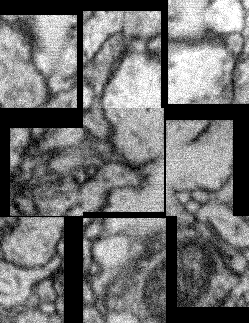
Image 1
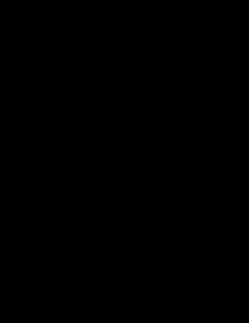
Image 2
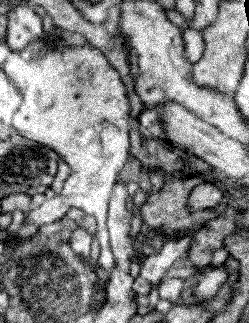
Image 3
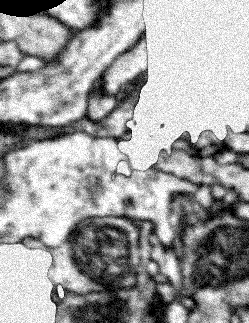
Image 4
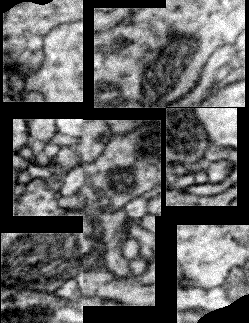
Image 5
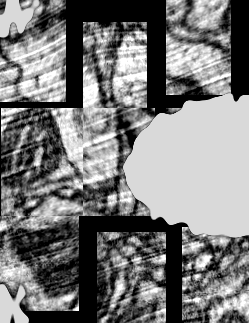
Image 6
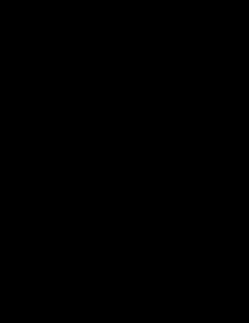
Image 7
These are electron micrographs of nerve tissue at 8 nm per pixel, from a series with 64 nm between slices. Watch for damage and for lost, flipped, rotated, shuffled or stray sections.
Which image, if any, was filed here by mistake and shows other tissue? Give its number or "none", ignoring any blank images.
5

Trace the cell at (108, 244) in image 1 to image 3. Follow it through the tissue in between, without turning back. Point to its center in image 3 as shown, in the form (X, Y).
(74, 103)

